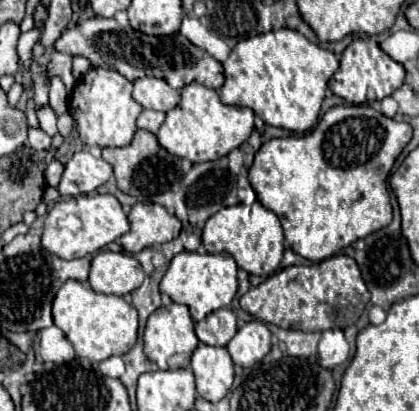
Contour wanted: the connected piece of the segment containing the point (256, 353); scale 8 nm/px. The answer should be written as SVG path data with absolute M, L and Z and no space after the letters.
M263 321L245 323L227 345L233 363L239 367L253 367L260 363L270 349L271 331Z

